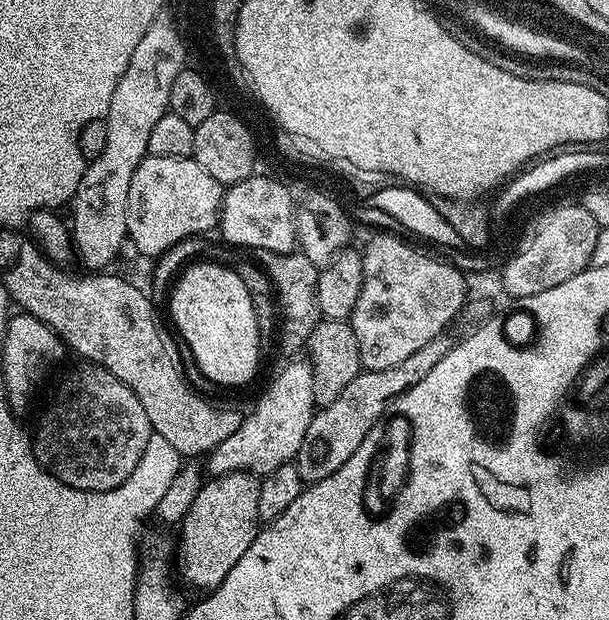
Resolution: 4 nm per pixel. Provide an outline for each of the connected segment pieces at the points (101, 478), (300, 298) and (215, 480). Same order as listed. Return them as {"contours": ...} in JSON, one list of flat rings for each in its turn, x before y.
{"contours":[[[84,362,79,366,81,368,76,368,73,372,65,374,64,381,56,388,56,397,49,402,48,409,41,414,40,421,36,424,36,433,33,431,30,436,32,452,38,458,40,465,47,468,52,476,57,476,62,482,66,482,66,486,74,486,78,490,90,490,91,492,114,490,114,486,122,486,122,482,126,482,126,478,130,478,134,466,138,466,138,458,142,458,142,450,146,450,146,442,150,442,152,437,153,431,150,426,150,418,146,418,146,410,142,410,142,402,138,402,134,390,130,390,130,386,118,382,118,378,114,378,114,374,110,374,105,368,91,362]],[[262,252,258,256,268,280,272,283,272,291,276,297,278,312,282,319,278,324,278,348,284,352,296,352,305,347,308,333,321,319,320,307,316,301,316,273,318,266,310,262,303,252]],[[231,472,225,476,212,476,205,479,202,490,198,490,198,498,194,498,194,503,190,505,190,510,186,510,183,520,178,525,180,531,180,568,178,564,178,576,185,580,192,588,204,588,211,590,217,588,234,570,238,558,250,550,250,542,254,542,256,533,262,527,262,521,258,514,258,490,260,480,250,472]]]}

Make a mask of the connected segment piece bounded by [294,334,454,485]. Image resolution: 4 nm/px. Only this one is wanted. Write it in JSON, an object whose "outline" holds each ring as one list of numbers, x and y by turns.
{"outline":[[441,334,430,338,426,346,420,347,415,354,410,354,410,358,406,358,406,362,398,366,373,372,362,370,354,378,354,382,350,382,350,386,346,386,346,390,342,390,342,394,334,398,334,402,323,405,313,415,310,430,306,430,306,438,302,438,302,446,294,461,305,485,322,482,322,478,330,478,330,474,334,474,338,466,346,466,350,454,354,454,354,450,362,446,362,438,370,434,370,426,374,426,374,422,382,418,386,406,406,390,422,382,422,378,426,378,426,374,430,374,430,370,434,370,434,366,438,366,438,362,442,362,446,354,450,354,453,343,453,337]]}

